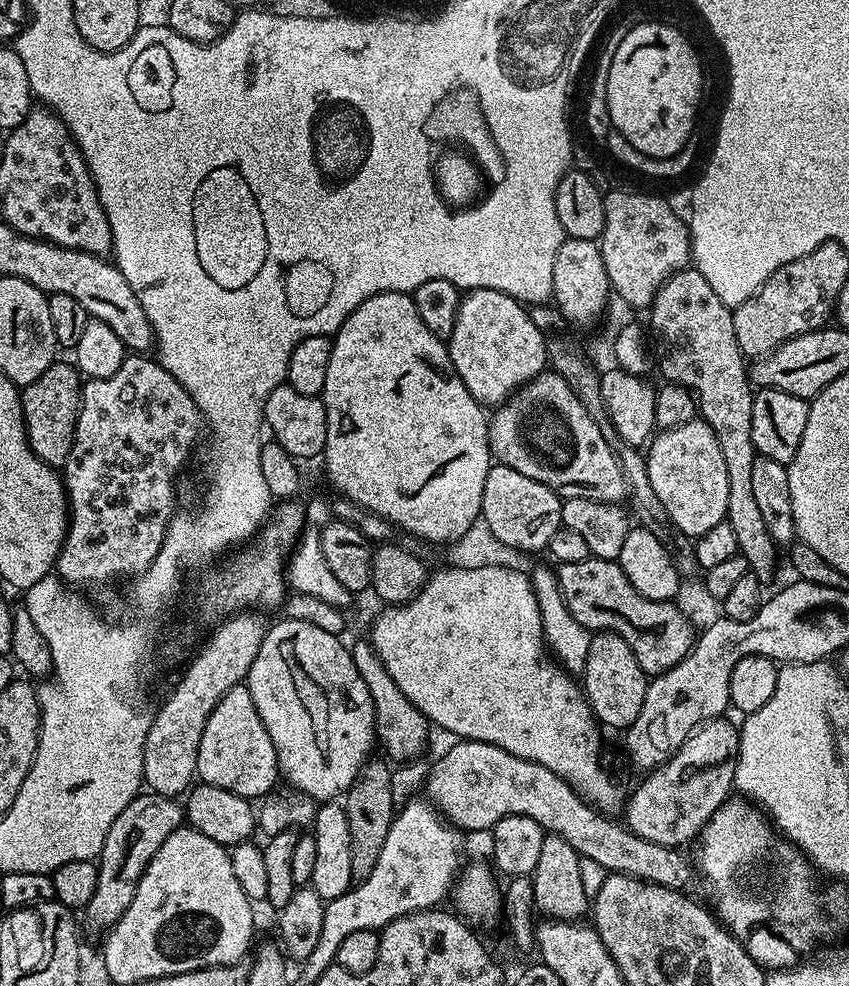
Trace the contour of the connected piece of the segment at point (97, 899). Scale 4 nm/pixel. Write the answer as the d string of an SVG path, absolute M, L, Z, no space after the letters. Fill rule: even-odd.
M144 792L136 796L114 820L106 834L103 848L98 857L98 882L90 902L83 909L82 915L88 919L92 928L107 930L113 928L126 914L130 902L134 902L136 884L142 878L146 866L154 854L161 848L162 842L176 832L184 822L183 805L171 796ZM180 804L180 805L179 805Z

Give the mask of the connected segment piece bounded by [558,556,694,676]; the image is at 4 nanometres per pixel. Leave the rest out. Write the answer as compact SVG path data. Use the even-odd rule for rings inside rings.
M589 556L582 562L559 565L558 575L570 614L593 634L613 632L622 637L649 676L672 669L692 648L694 628L680 607L671 601L652 600L638 594L617 561Z

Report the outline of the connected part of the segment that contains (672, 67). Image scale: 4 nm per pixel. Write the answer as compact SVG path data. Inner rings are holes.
M680 28L675 32L638 30L627 34L615 51L610 65L609 81L602 89L603 99L610 110L613 129L620 132L634 149L642 150L642 154L654 158L664 159L677 155L693 139L692 127L696 128L698 124L705 69L701 65L698 52L696 54L691 42L684 36L685 33Z

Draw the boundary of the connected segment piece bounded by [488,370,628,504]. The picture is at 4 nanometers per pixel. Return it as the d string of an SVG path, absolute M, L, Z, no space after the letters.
M545 370L535 376L491 413L488 422L488 445L492 451L492 459L497 464L510 466L510 470L518 470L518 474L526 474L526 478L534 478L534 482L542 482L542 486L550 486L557 490L590 490L598 502L620 504L628 492L628 484L624 481L626 469L620 465L619 455L613 445L602 438L594 418L578 402L574 390L558 373Z

